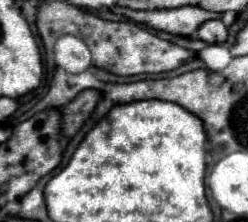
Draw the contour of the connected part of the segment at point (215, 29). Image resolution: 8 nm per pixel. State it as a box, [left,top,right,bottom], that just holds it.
[198,20,226,44]

